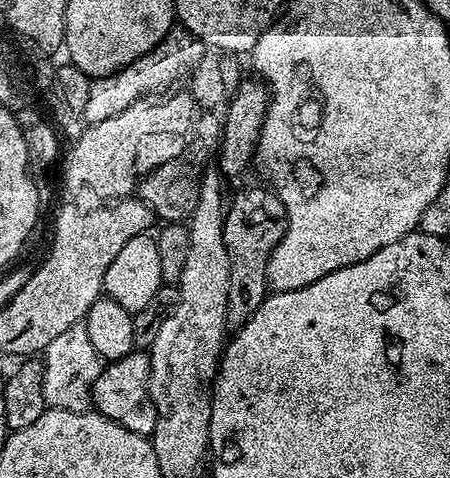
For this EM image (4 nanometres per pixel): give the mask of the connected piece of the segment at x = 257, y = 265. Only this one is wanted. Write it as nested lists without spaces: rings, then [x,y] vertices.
[[[266,185],[263,186],[251,186],[244,194],[235,194],[232,198],[230,195],[225,206],[223,239],[229,252],[227,324],[231,328],[244,326],[249,316],[253,316],[253,312],[261,308],[264,298],[269,293],[267,284],[269,256],[287,231],[287,210],[281,204],[278,193]]]

